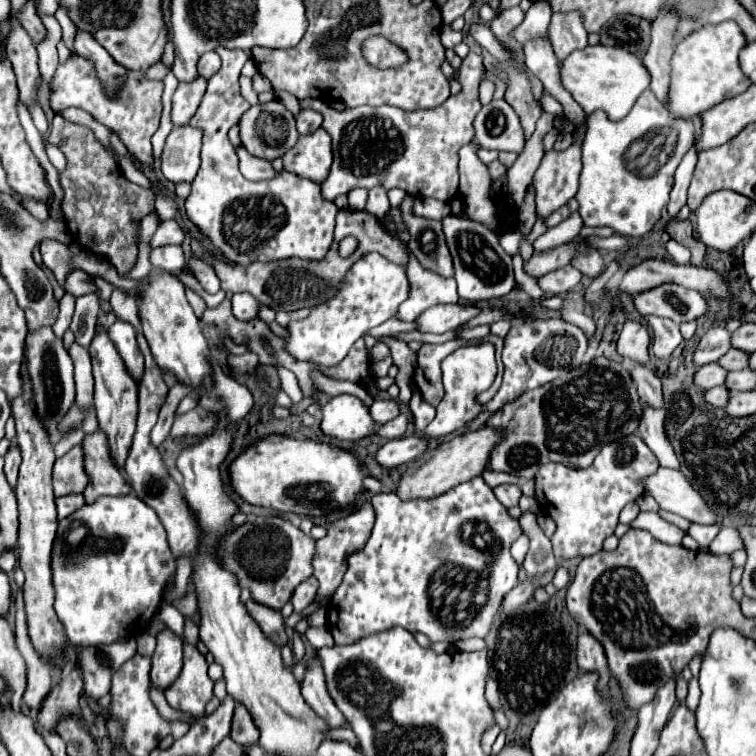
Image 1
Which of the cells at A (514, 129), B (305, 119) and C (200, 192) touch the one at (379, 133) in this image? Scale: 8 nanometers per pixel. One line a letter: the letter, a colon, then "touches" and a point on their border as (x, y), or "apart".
A: touches (473, 122)
B: touches (317, 111)
C: touches (321, 195)

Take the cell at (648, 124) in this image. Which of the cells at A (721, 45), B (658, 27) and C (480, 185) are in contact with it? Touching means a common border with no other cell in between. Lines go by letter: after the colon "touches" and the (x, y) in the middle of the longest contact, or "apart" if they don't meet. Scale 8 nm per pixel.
A: touches (674, 115)
B: touches (656, 96)
C: apart

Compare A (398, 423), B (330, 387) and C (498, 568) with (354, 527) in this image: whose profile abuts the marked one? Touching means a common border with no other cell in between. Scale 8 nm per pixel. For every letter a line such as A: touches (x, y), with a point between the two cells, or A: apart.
A: apart
B: apart
C: touches (356, 550)

